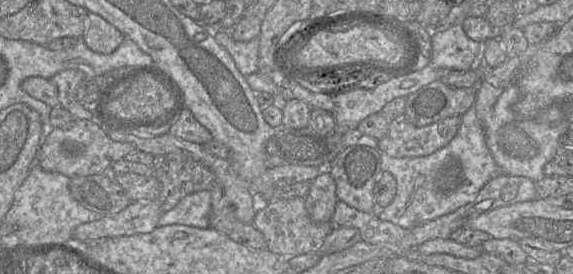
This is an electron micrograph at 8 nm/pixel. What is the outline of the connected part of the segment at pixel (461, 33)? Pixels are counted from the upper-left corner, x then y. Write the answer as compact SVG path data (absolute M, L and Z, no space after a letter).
M462 25L432 31L430 64L438 69L478 69L483 62L484 43L467 36Z

